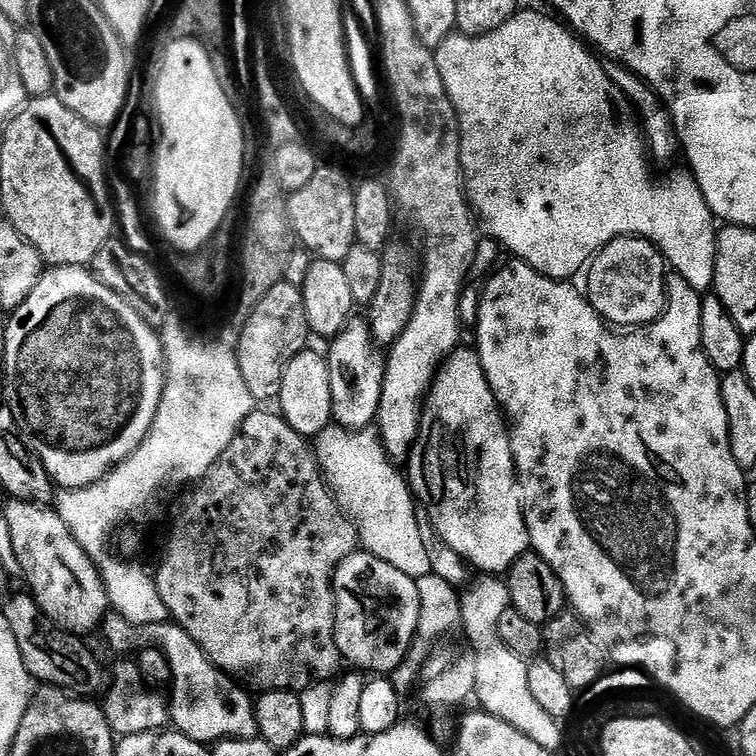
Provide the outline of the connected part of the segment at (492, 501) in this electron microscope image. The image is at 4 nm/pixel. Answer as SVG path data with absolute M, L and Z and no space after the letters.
M457 347L439 366L424 398L420 429L406 456L406 479L418 504L429 512L430 522L451 550L484 574L504 574L522 553L529 551L528 527L520 509L516 463L512 457L512 437L500 404L490 390L482 370L480 353L471 347Z

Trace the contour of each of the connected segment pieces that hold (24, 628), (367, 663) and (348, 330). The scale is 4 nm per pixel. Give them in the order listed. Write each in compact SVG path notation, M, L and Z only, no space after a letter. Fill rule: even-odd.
M31 594L23 595L14 597L2 609L2 615L6 622L10 622L10 630L14 630L18 650L22 650L22 662L26 662L26 670L32 676L33 681L81 698L96 698L96 695L99 697L106 688L106 668L100 665L99 658L80 641L83 639L79 635L59 628L38 607L36 599Z
M351 552L332 575L336 599L336 641L341 657L368 674L391 674L408 656L419 630L416 581L374 554Z
M349 319L344 329L331 341L326 351L330 370L330 394L332 395L332 418L341 428L359 430L369 427L376 420L382 398L382 382L386 352L377 344L363 319Z

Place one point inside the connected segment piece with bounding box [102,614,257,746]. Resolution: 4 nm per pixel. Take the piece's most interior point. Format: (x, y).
(207, 705)

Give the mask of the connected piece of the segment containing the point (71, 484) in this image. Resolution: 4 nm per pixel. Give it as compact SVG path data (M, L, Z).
M84 266L78 268L49 267L40 277L38 286L30 290L30 298L26 298L22 306L11 309L9 316L12 317L9 318L8 329L4 332L4 384L8 387L6 389L8 405L10 410L14 410L16 426L20 430L21 437L42 461L48 475L61 489L88 488L103 478L107 472L112 471L116 465L122 463L130 453L138 450L138 446L147 438L149 430L152 429L152 423L158 414L158 406L162 402L166 379L164 341L161 333L137 314L136 308L129 300L114 294L110 286L102 286L102 282L98 282L98 278Z

